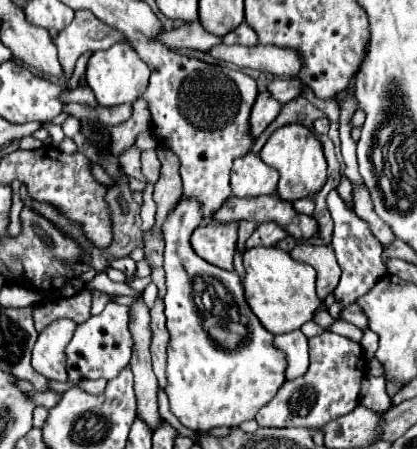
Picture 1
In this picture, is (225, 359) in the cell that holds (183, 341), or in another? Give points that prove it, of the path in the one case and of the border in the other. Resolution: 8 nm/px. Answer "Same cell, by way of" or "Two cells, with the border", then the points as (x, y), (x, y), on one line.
Same cell, by way of (207, 364)

